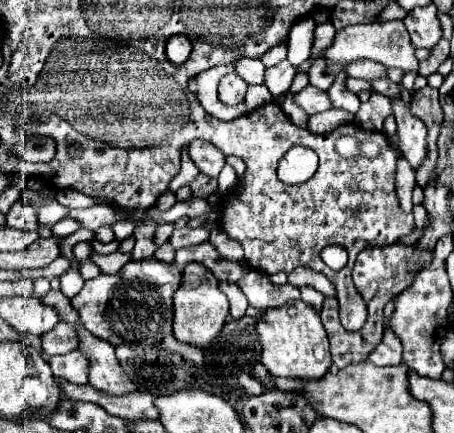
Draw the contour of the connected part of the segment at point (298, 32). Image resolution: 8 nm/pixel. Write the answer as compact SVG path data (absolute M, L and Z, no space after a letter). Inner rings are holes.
M311 19L297 21L291 27L291 31L289 31L289 55L287 55L287 61L293 63L295 67L309 59L314 31L315 23Z

